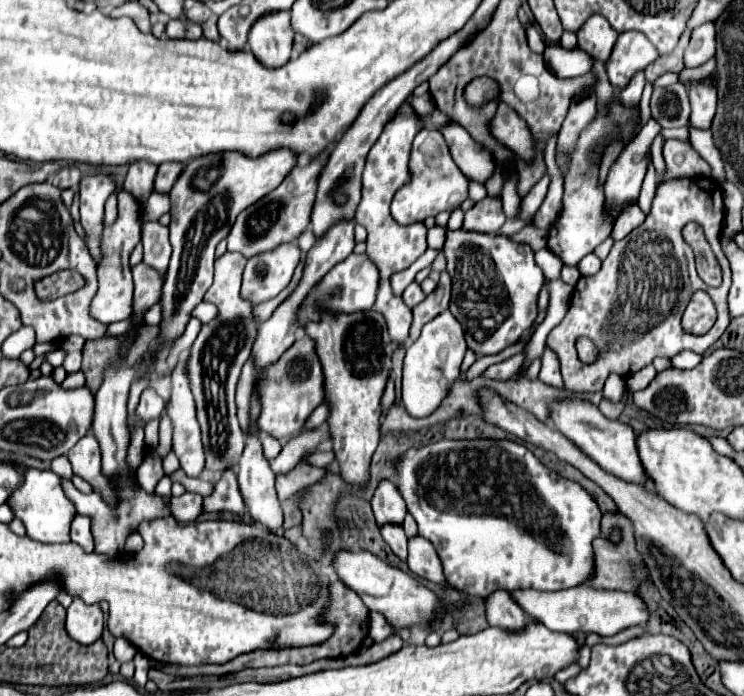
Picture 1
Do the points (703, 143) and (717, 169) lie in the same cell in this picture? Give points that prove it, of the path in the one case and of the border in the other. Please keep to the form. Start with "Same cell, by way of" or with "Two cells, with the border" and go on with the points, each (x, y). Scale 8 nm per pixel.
Same cell, by way of (708, 157)

